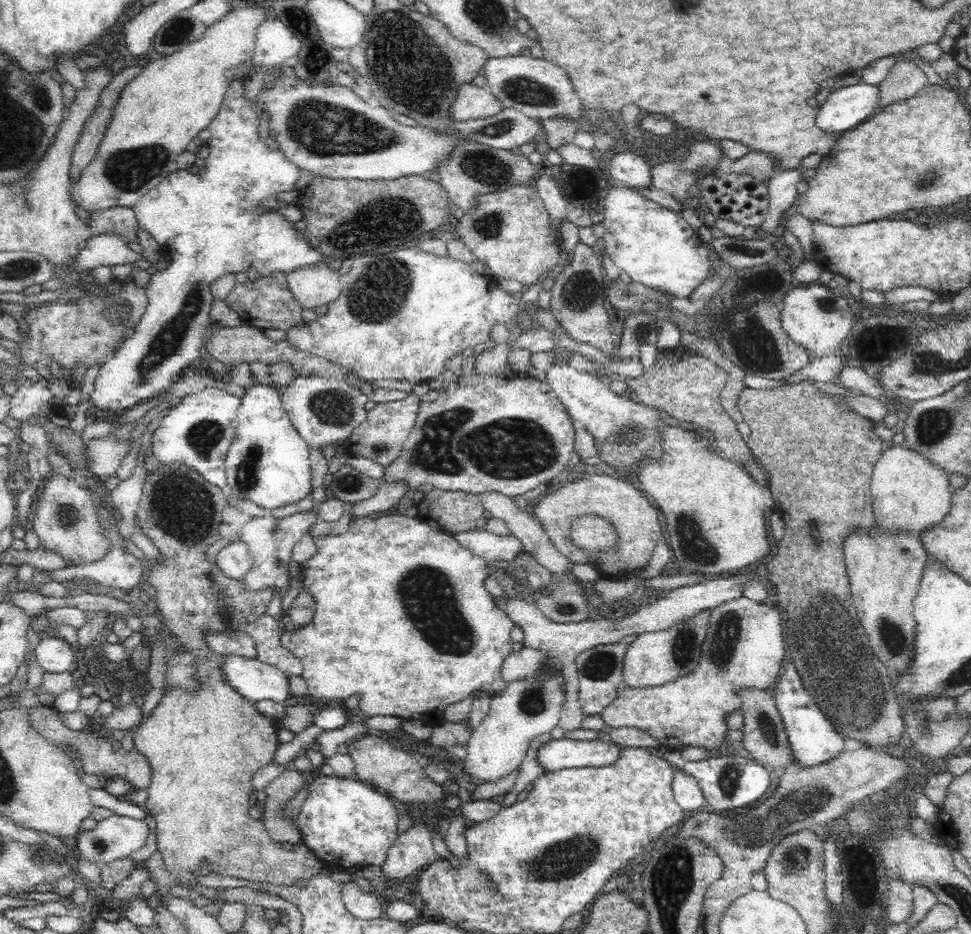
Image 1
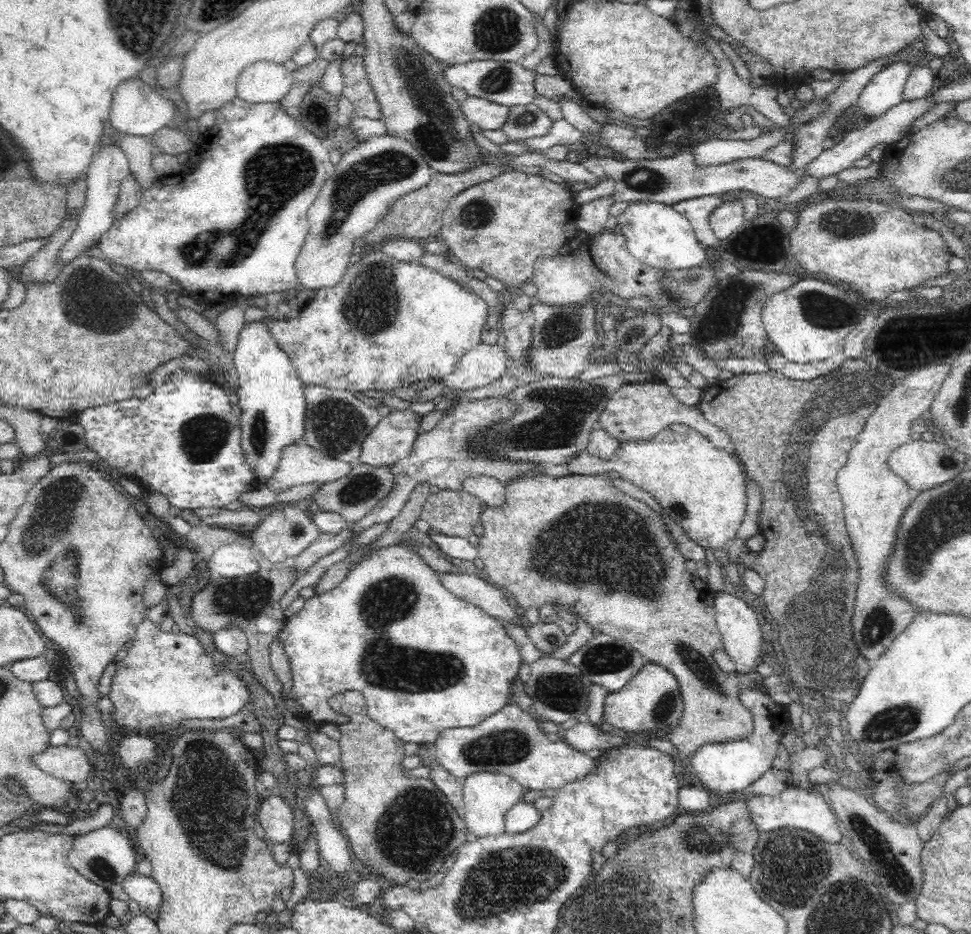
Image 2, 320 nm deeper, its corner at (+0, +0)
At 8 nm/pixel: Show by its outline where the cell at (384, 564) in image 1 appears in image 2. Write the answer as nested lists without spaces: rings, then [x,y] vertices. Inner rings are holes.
[[[402,538],[395,543],[380,546],[370,546],[365,553],[358,554],[347,568],[346,576],[332,590],[310,597],[306,606],[296,616],[288,618],[277,634],[280,644],[283,645],[285,654],[290,663],[292,674],[292,695],[302,706],[304,717],[310,723],[338,723],[346,724],[349,718],[339,714],[329,706],[330,697],[337,693],[356,690],[366,699],[368,717],[378,725],[392,731],[395,736],[405,744],[418,742],[419,744],[434,744],[439,734],[447,728],[477,726],[486,718],[491,718],[502,708],[509,705],[510,686],[517,677],[520,664],[517,642],[510,637],[508,629],[500,621],[482,612],[480,607],[462,600],[457,594],[446,588],[440,575],[433,567],[428,565],[424,557],[418,553],[418,547],[408,543],[410,538]]]

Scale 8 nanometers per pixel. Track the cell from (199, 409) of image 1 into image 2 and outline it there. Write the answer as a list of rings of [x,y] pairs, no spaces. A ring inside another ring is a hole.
[[[176,378],[154,394],[143,399],[130,398],[123,401],[90,407],[77,415],[85,430],[87,448],[98,452],[98,456],[126,477],[138,481],[142,487],[162,491],[170,504],[181,509],[224,508],[241,494],[255,487],[254,474],[245,463],[240,442],[240,418],[236,416],[228,394],[206,382],[206,380],[187,380],[180,384]]]

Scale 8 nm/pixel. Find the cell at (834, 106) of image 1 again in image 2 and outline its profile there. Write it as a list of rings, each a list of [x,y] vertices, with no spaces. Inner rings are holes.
[[[890,64],[870,79],[853,106],[854,113],[864,118],[880,118],[903,101],[903,88],[912,66]]]

